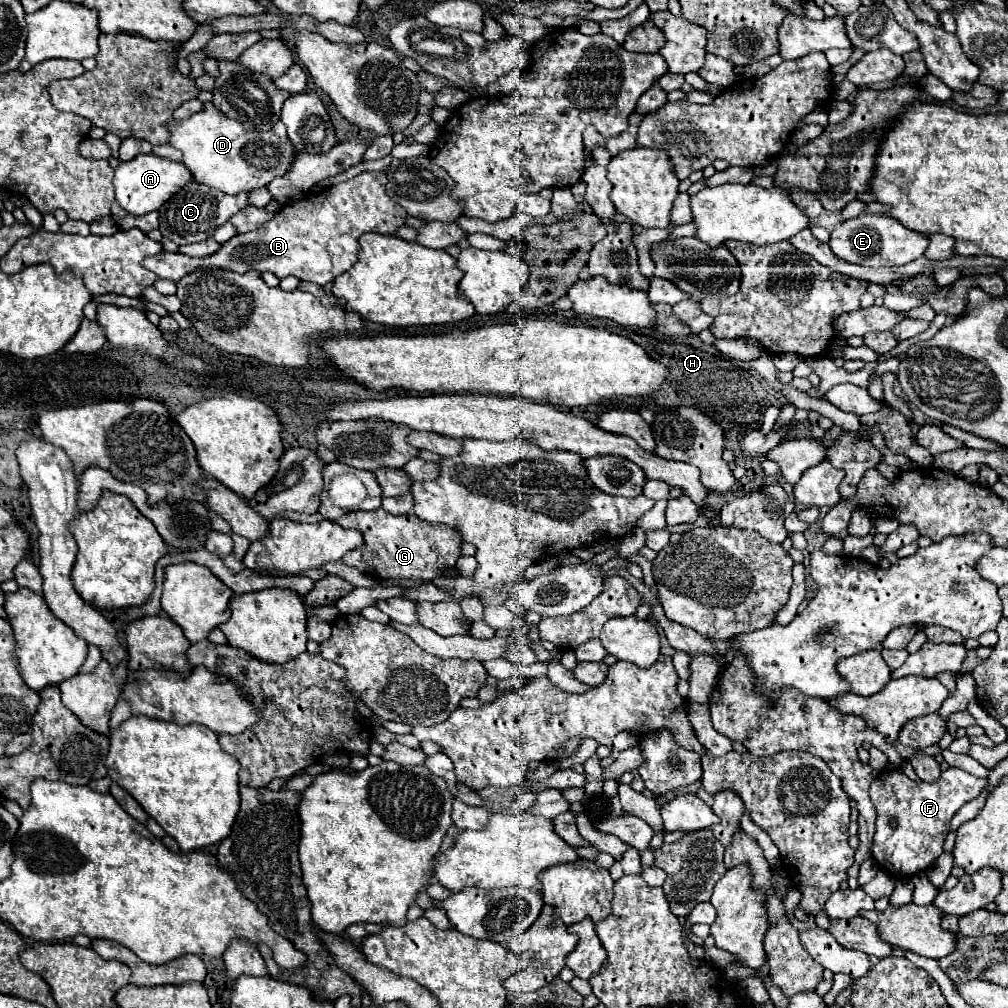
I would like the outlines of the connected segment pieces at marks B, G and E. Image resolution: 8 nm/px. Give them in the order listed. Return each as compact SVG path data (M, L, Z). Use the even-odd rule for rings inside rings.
M360 173L350 181L332 185L330 189L314 191L298 201L292 201L276 213L274 219L264 223L254 231L234 235L226 241L216 255L210 257L190 257L182 253L160 253L156 257L144 259L144 267L162 279L178 283L184 275L196 269L228 269L234 273L274 273L278 279L288 275L302 281L312 281L326 285L338 275L348 271L358 261L358 237L362 233L396 233L404 225L406 211L392 203L384 191L386 173Z
M382 507L376 511L350 511L338 521L344 529L358 529L364 535L364 547L352 551L342 561L374 579L414 579L434 581L460 557L462 537L448 525L428 523L416 515L392 515Z
M860 213L858 217L840 223L832 231L828 245L836 253L836 257L848 263L866 265L866 267L902 267L924 255L924 251L928 249L928 237L900 225L894 217L882 213L880 215Z

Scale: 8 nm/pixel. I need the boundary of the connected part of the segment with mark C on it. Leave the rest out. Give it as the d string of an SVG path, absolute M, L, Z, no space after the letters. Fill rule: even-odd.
M190 181L158 209L160 233L162 233L162 237L166 237L178 245L190 245L190 243L204 241L212 235L212 231L216 231L232 215L236 215L238 211L242 211L248 205L248 195L250 195L250 191L244 191L244 193L240 191L238 195L228 195L228 193L212 189L204 183Z

